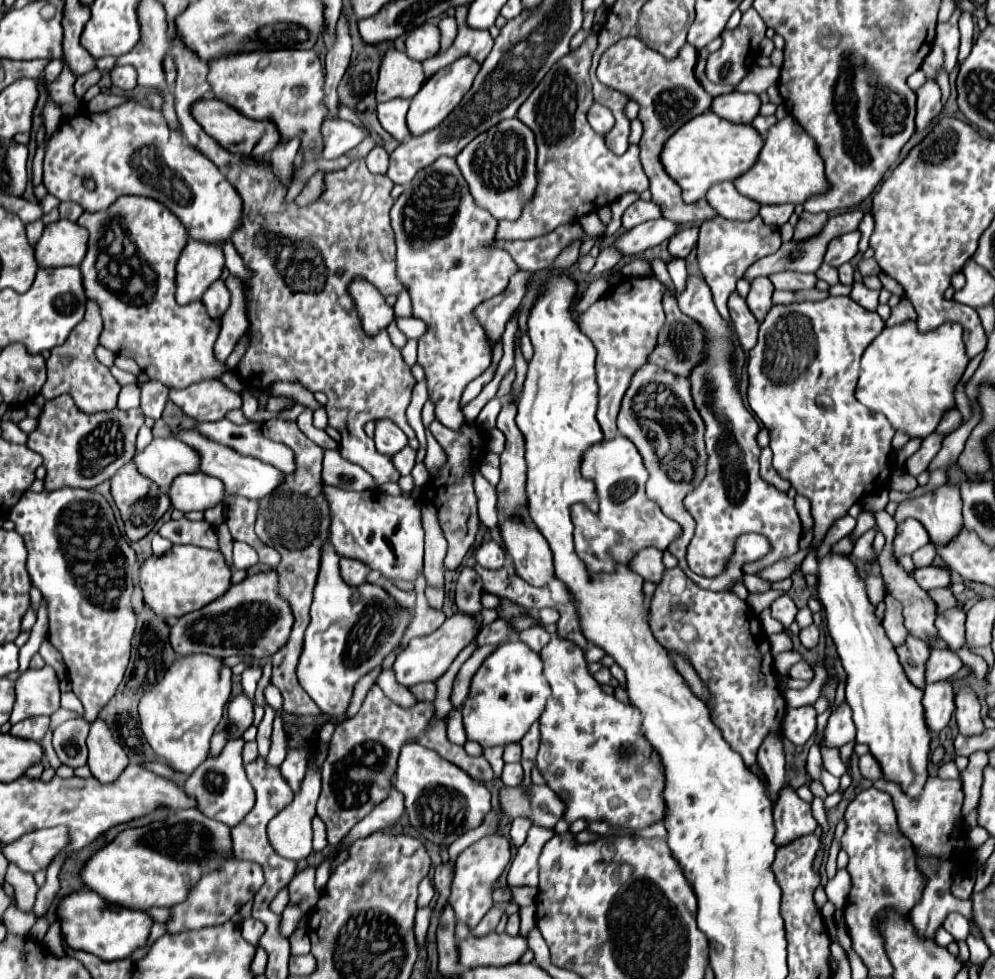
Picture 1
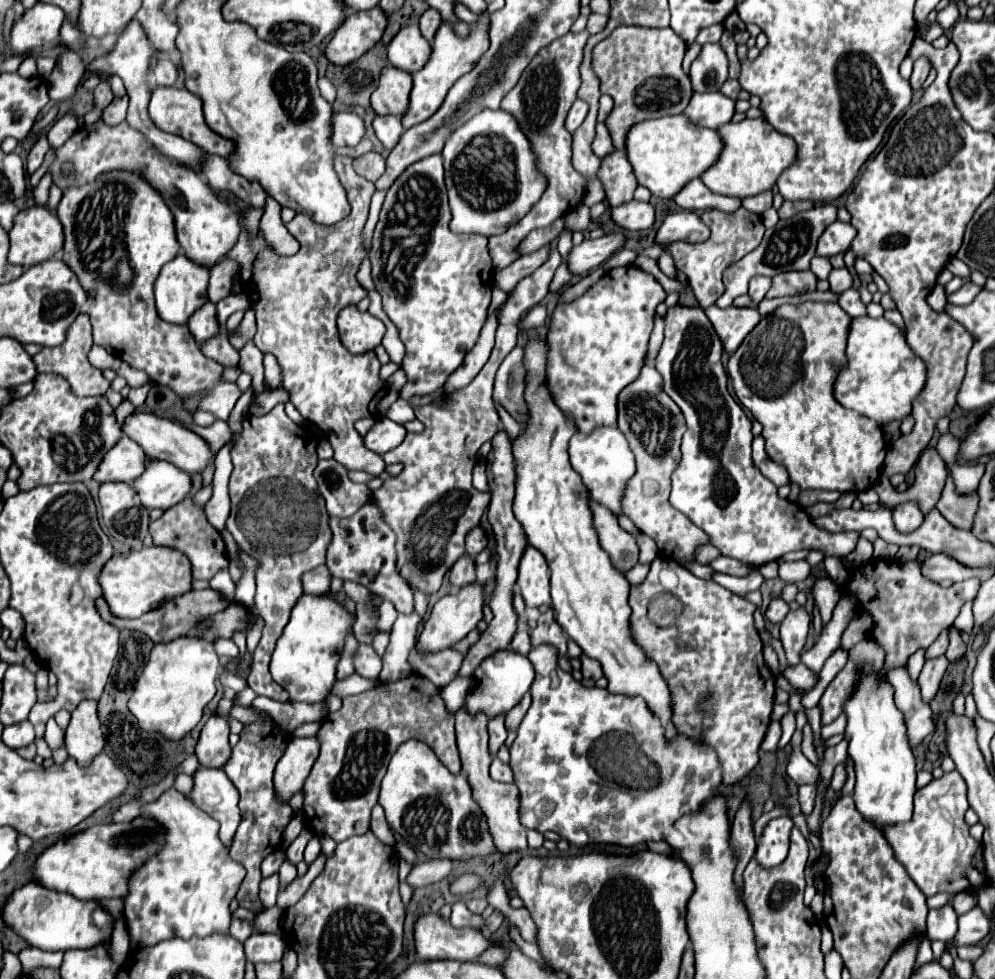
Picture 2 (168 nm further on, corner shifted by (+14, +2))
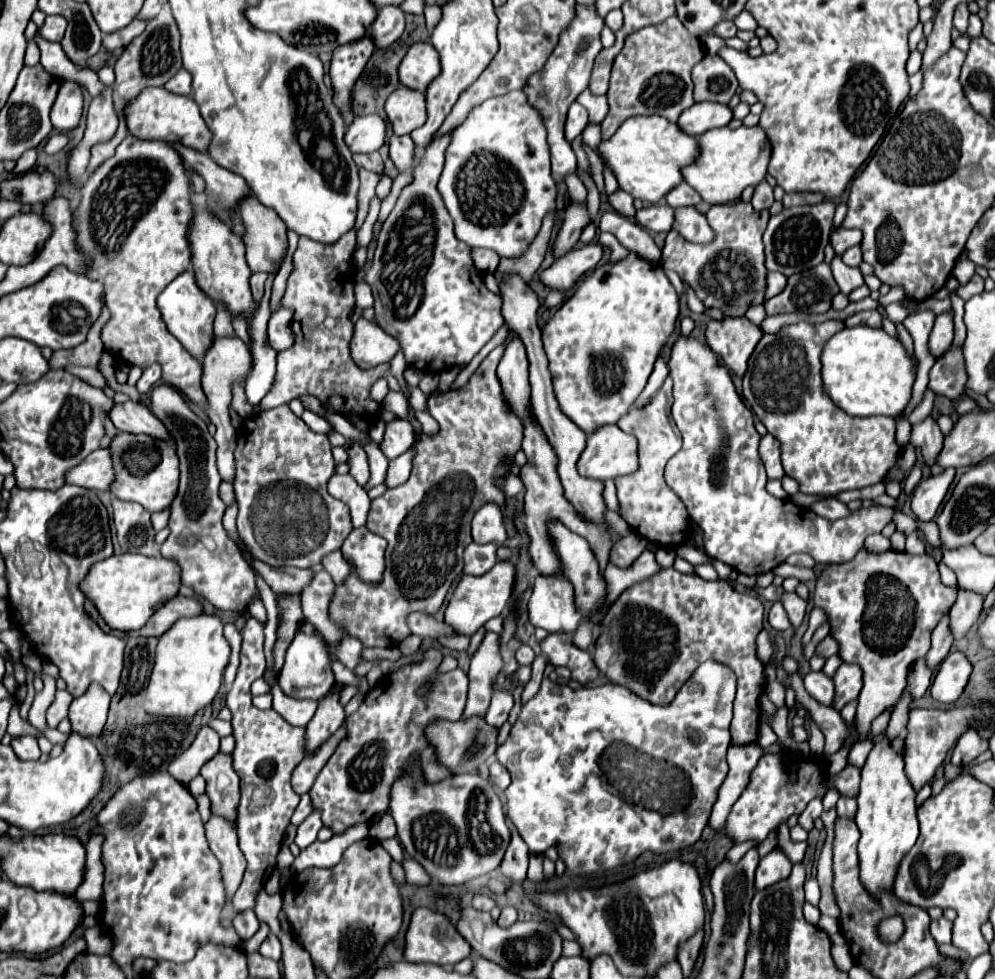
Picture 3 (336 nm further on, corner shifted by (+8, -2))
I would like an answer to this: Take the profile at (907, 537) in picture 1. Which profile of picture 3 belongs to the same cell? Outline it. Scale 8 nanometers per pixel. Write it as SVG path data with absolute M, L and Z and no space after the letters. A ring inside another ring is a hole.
M944 469L940 475L928 475L918 483L912 493L912 511L920 521L930 521L936 517L936 511L944 501L954 475L956 469Z

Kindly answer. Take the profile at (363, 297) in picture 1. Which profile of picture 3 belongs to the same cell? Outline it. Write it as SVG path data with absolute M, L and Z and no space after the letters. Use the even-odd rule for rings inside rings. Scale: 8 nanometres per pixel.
M358 319L354 325L354 337L350 349L356 365L362 369L370 369L374 365L390 363L392 357L400 351L400 345L392 335L384 333L372 321Z

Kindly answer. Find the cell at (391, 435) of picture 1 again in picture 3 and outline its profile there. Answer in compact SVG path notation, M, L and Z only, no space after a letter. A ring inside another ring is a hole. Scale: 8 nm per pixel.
M394 419L386 423L386 433L384 441L380 443L380 449L388 459L396 459L398 455L406 453L412 447L412 443L414 443L414 431L408 421Z

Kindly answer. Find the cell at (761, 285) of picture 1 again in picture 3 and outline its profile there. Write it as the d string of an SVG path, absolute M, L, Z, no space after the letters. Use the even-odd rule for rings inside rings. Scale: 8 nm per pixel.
M768 273L768 287L766 287L766 299L772 299L774 295L782 293L786 287L786 275L782 273Z

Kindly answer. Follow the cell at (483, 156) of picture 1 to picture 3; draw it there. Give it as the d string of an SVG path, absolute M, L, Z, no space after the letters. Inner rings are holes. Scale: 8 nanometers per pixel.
M510 91L502 97L494 97L494 99L488 99L484 101L482 105L474 107L474 111L468 115L468 119L454 131L452 135L452 143L450 147L446 149L446 161L444 161L444 171L440 175L440 181L438 181L438 191L444 199L444 205L454 221L454 231L456 231L456 237L466 243L468 247L484 247L484 249L492 249L496 251L500 257L520 257L522 253L526 253L528 245L534 241L534 237L538 235L540 227L542 227L542 221L544 217L550 213L554 213L556 209L556 183L550 175L550 151L548 151L548 143L546 143L546 129L544 129L544 123L542 123L542 115L538 109L532 109L532 105L528 103L528 97L524 91Z

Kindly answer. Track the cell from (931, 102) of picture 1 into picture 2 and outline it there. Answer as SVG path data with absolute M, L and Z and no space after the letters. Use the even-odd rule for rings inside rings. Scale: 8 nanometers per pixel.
M918 59L914 63L914 73L910 77L910 85L912 85L912 91L922 91L922 83L926 81L928 77L928 71L930 71L930 61L928 59Z

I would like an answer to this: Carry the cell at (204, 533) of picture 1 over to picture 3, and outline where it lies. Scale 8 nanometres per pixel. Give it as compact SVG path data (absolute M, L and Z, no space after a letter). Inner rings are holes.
M156 385L150 393L150 409L164 423L178 449L180 459L180 487L170 505L170 535L162 543L162 557L174 559L180 565L180 579L220 611L246 613L254 597L260 597L256 587L256 573L242 557L240 547L230 539L222 527L226 505L218 497L218 467L216 441L208 433L206 423L188 407L186 399L170 385Z

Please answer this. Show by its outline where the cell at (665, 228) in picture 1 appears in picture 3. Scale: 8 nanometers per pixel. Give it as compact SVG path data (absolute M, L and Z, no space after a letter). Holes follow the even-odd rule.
M590 243L582 249L576 247L564 257L558 257L550 267L540 273L544 287L554 291L568 291L586 271L592 271L602 259L602 245Z

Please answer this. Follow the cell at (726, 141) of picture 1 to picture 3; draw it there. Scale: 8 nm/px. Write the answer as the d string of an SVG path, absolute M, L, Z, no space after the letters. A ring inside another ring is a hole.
M628 117L614 137L598 145L598 153L614 173L622 191L630 193L634 199L658 203L670 189L674 189L674 185L682 183L680 169L698 157L698 143L694 137L682 133L676 123L670 123L664 117Z

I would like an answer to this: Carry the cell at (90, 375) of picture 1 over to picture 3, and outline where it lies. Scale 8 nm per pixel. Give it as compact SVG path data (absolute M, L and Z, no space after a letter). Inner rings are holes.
M102 309L102 315L100 319L92 325L90 333L88 333L88 339L82 343L82 345L76 345L74 349L60 349L60 351L54 351L52 359L50 359L50 367L54 369L64 369L66 365L84 365L84 367L98 367L98 361L100 361L100 353L104 349L102 345L102 339L100 339L100 331L102 331L102 325L110 319L110 311Z

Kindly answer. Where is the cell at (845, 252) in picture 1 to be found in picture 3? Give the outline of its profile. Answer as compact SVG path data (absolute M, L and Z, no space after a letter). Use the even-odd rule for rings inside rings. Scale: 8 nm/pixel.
M838 227L838 229L832 233L830 241L832 241L834 251L836 251L838 255L842 255L848 247L854 247L854 245L858 245L858 243L862 241L862 231L860 231L860 229L844 229L844 227Z

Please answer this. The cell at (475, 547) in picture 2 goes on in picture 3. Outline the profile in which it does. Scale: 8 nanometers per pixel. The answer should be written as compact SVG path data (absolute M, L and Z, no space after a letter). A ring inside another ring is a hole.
M484 505L482 509L478 509L472 521L472 539L476 543L496 543L496 545L502 545L506 541L506 529L498 505Z

